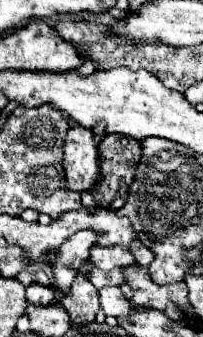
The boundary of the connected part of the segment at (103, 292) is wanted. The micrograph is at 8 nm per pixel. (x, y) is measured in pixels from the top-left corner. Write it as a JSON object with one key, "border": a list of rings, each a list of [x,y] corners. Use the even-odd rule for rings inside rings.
{"border":[[[102,287],[98,289],[98,297],[100,297],[100,305],[104,309],[106,315],[128,315],[132,305],[130,301],[122,295],[120,287]]]}

